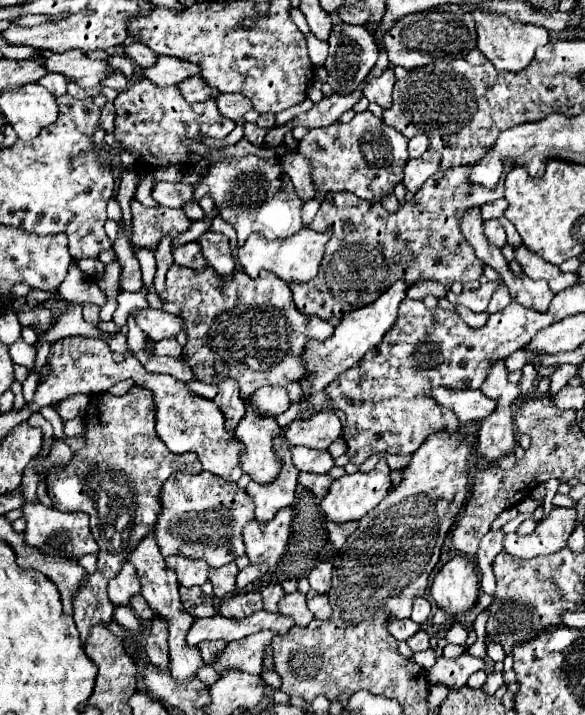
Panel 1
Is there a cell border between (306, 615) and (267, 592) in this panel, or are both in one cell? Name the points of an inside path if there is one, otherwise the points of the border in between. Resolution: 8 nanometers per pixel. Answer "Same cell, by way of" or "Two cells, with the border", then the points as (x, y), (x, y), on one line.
Two cells, with the border (279, 613), (278, 604), (287, 593)

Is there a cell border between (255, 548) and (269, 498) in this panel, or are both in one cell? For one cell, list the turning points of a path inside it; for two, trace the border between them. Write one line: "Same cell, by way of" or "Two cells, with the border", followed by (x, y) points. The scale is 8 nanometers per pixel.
Two cells, with the border (253, 521), (267, 524), (274, 519), (274, 516), (280, 510), (291, 507)

